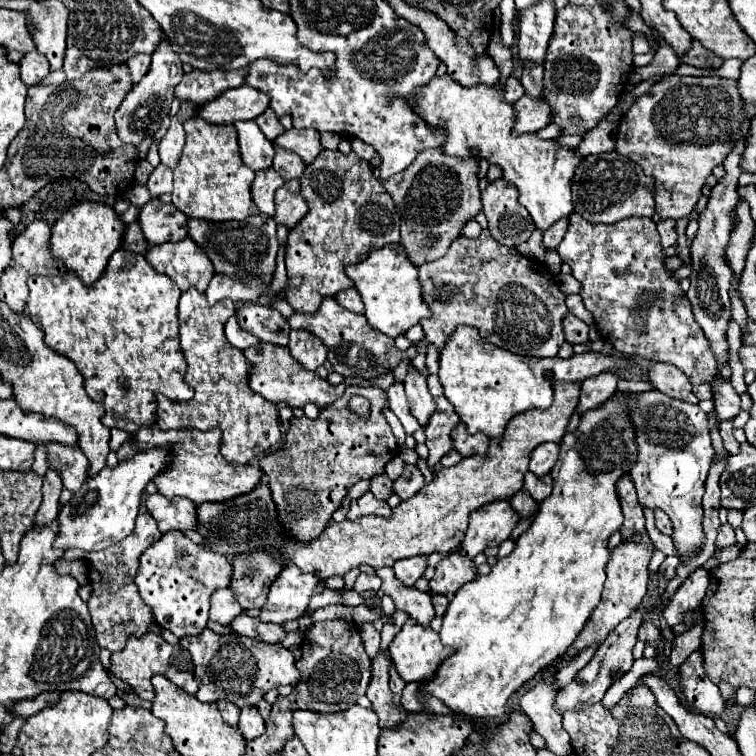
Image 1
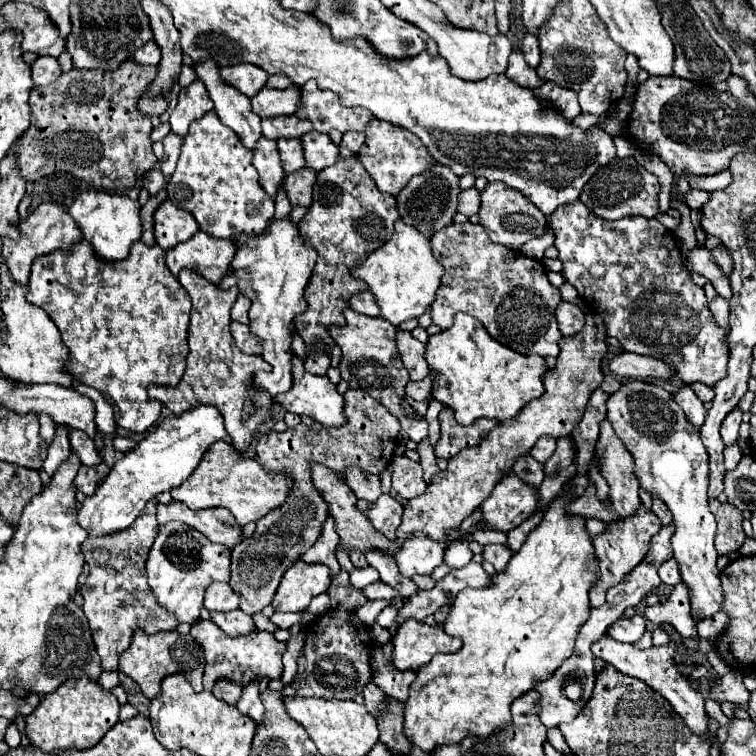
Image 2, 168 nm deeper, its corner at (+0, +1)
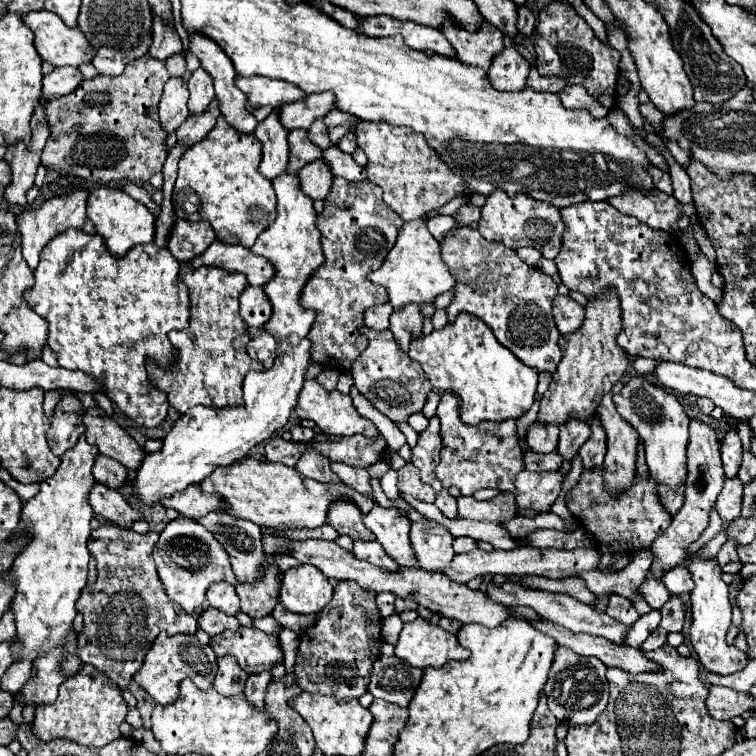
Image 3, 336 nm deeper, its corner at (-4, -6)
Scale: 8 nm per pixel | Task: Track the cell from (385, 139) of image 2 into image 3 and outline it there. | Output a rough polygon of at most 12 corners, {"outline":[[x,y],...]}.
{"outline":[[361,122],[369,182],[405,220],[467,184],[417,132]]}

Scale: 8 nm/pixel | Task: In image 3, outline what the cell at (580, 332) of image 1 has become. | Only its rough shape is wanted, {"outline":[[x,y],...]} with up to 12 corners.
{"outline":[[559,294],[553,304],[559,332],[581,326],[585,310],[573,298]]}

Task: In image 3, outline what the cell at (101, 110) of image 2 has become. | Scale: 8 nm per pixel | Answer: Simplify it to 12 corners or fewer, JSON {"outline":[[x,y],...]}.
{"outline":[[149,54],[49,100],[47,168],[143,186],[161,172]]}

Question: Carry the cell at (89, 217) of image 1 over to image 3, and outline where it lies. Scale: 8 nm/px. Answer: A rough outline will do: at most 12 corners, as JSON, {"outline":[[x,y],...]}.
{"outline":[[113,186],[87,214],[115,256],[153,242],[155,216]]}

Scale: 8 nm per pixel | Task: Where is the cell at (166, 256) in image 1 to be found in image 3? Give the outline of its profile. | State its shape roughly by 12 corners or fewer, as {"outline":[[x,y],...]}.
{"outline":[[215,240],[193,268],[221,266],[263,286],[275,268],[241,244]]}

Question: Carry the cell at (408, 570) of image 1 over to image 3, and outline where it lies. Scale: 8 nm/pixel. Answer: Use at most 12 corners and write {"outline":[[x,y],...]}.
{"outline":[[435,520],[411,524],[419,566],[443,572],[453,536]]}

